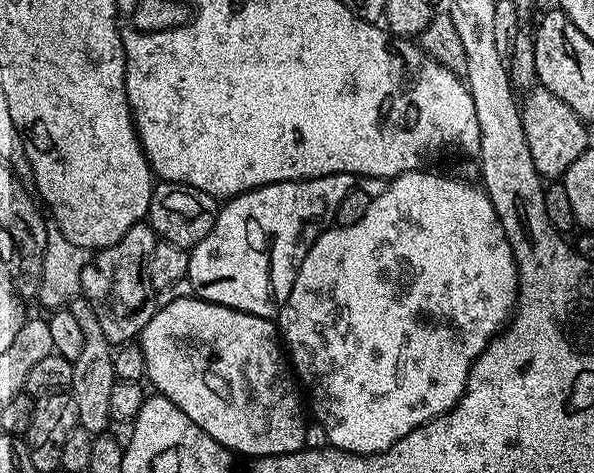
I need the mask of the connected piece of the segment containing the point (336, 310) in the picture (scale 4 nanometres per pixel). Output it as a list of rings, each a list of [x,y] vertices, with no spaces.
[[[426,170],[409,171],[389,180],[383,186],[386,188],[371,198],[368,213],[364,213],[364,217],[360,217],[356,225],[334,225],[325,231],[314,242],[312,249],[308,249],[296,273],[292,293],[288,301],[284,301],[276,320],[293,374],[308,396],[309,410],[312,415],[314,410],[313,418],[322,424],[324,431],[328,433],[330,446],[335,447],[337,451],[357,455],[375,455],[387,451],[389,447],[396,445],[396,441],[400,441],[400,437],[408,437],[412,429],[452,410],[466,392],[468,373],[476,357],[480,357],[480,353],[490,344],[491,339],[507,326],[518,302],[518,266],[514,260],[512,245],[485,190],[478,185],[473,187],[462,179],[449,179],[446,175],[433,175]]]

